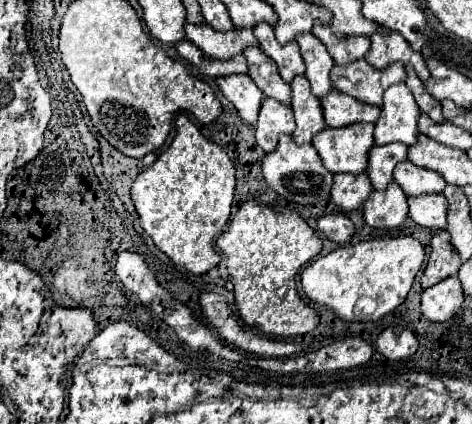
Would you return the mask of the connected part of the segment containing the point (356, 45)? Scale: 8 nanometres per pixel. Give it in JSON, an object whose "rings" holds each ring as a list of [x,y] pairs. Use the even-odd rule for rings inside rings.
{"rings":[[[316,21],[316,25],[312,27],[312,33],[326,45],[328,53],[338,65],[348,65],[356,59],[362,59],[370,49],[368,37],[336,37],[332,29],[320,21]]]}

